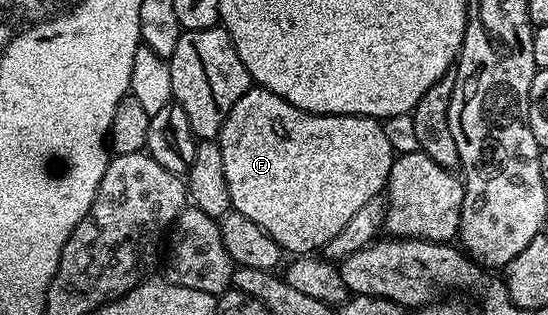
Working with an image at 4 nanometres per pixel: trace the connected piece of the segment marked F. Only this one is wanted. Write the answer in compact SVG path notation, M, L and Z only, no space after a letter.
M256 85L250 86L249 91L243 93L243 97L239 97L239 101L235 101L231 113L227 113L227 121L223 121L221 126L219 144L223 157L223 172L226 173L227 189L230 190L232 210L243 213L243 217L251 217L251 221L255 221L255 225L263 228L281 246L282 252L292 253L294 256L320 252L329 244L331 237L335 237L335 233L339 233L343 229L343 225L347 225L347 221L351 221L351 217L355 217L355 212L358 209L363 209L363 205L367 205L367 201L378 198L386 190L391 165L395 158L395 152L391 149L391 141L387 141L387 133L378 120L368 119L362 115L316 115L310 111L299 109L295 105L283 101L283 97L271 93L265 87Z

